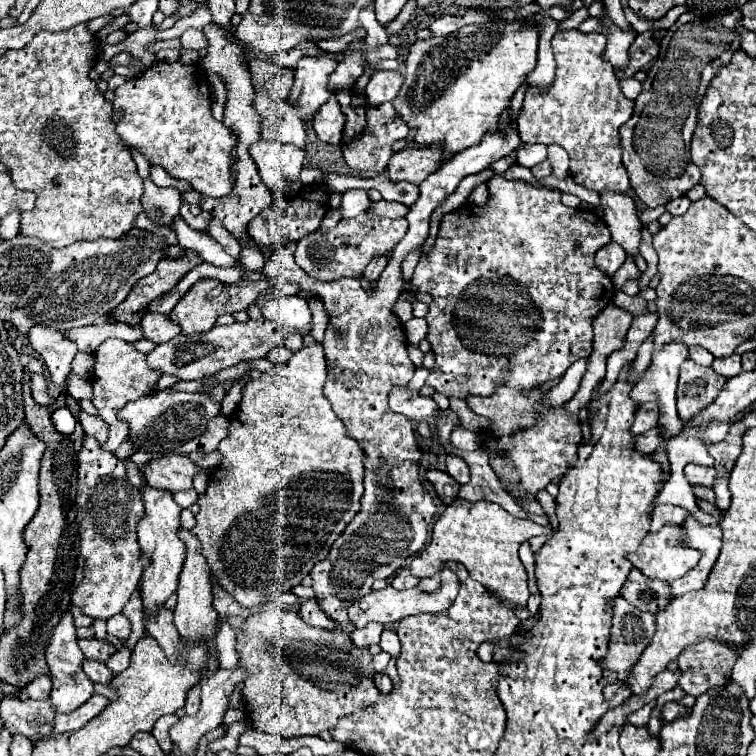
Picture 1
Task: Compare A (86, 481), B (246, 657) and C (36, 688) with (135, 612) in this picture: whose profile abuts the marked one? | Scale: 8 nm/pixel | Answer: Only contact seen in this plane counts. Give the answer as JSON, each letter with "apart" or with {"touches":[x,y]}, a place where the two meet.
{"A":{"touches":[129,599]},"B":"apart","C":"apart"}

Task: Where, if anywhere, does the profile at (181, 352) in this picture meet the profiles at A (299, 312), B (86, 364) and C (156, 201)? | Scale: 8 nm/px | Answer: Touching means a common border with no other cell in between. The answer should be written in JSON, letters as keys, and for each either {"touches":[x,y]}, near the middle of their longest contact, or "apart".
{"A":{"touches":[285,324]},"B":"apart","C":"apart"}

